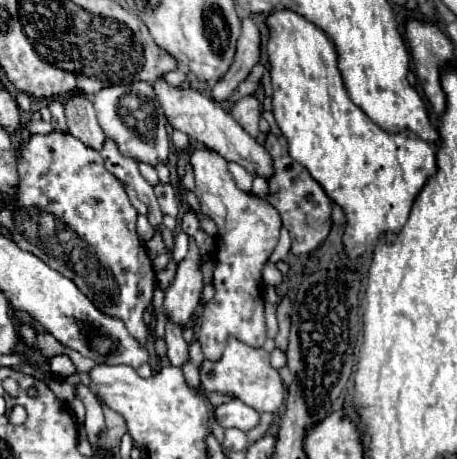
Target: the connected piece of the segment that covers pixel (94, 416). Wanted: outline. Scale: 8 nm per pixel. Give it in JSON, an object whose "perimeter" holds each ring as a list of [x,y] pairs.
{"perimeter":[[[74,384],[74,394],[84,402],[86,406],[86,422],[84,422],[84,428],[88,432],[88,438],[90,442],[96,442],[100,430],[104,428],[104,414],[102,414],[102,408],[100,408],[100,402],[98,398],[84,386],[84,384]]]}

